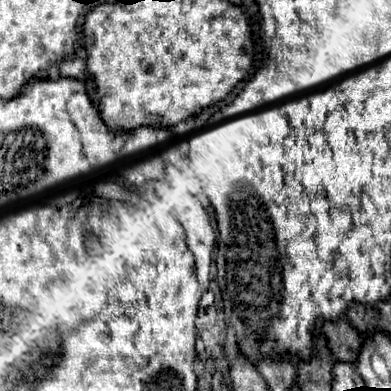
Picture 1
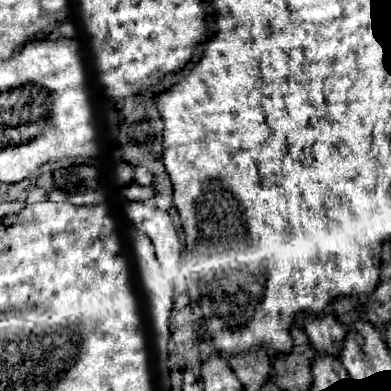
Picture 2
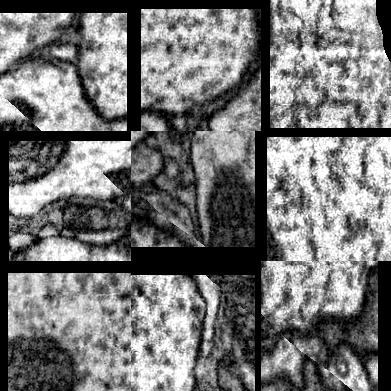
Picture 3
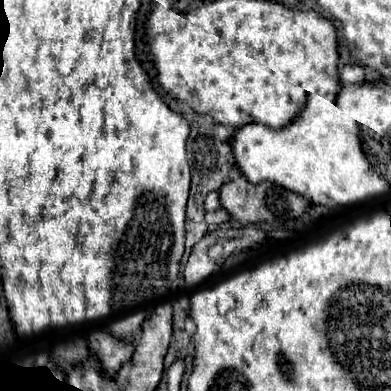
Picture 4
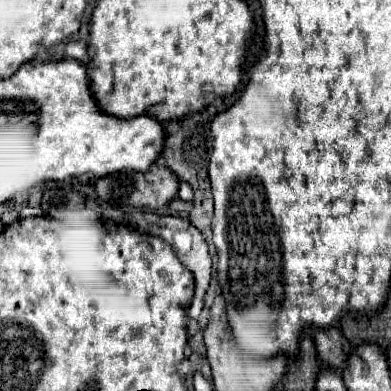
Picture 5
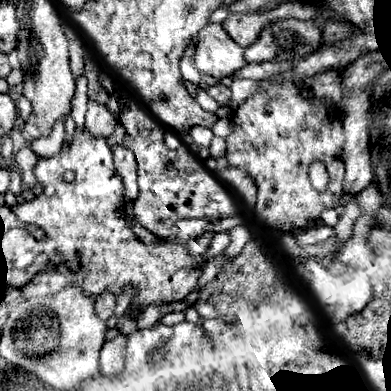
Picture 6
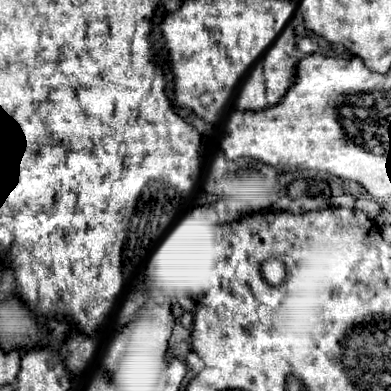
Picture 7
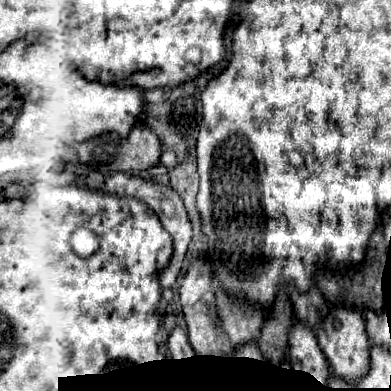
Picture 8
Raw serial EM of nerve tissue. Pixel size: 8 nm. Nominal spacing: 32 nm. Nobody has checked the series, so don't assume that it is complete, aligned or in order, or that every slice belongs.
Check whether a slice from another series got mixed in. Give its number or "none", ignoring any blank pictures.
6

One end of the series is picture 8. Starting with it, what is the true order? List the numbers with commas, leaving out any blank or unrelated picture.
8, 7, 5, 4, 3, 2, 1

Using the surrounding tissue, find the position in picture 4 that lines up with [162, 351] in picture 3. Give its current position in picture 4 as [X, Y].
[223, 300]

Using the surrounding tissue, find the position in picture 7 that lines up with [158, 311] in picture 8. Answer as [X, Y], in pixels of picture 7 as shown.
[199, 338]

